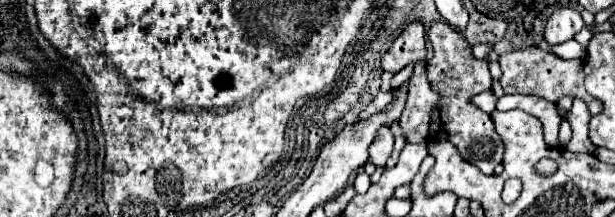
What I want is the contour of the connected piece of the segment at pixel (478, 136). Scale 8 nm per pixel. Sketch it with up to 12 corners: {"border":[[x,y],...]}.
{"border":[[429,29],[433,91],[429,141],[449,139],[491,175],[505,145],[491,117],[469,103],[487,61],[473,61],[459,31]]}

